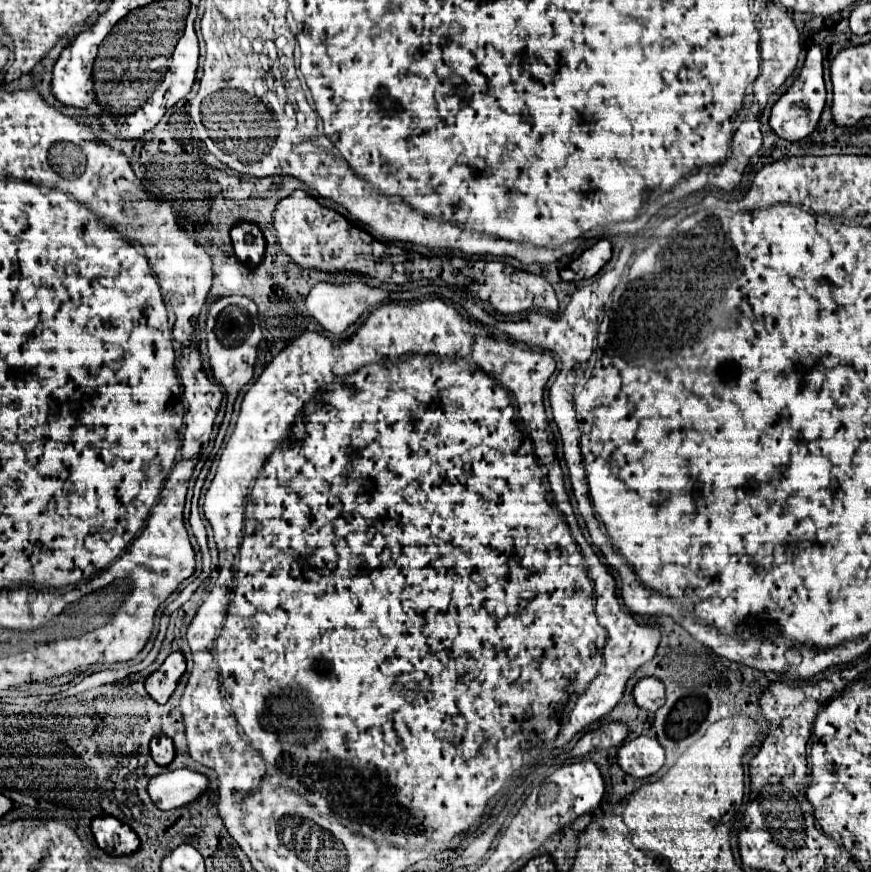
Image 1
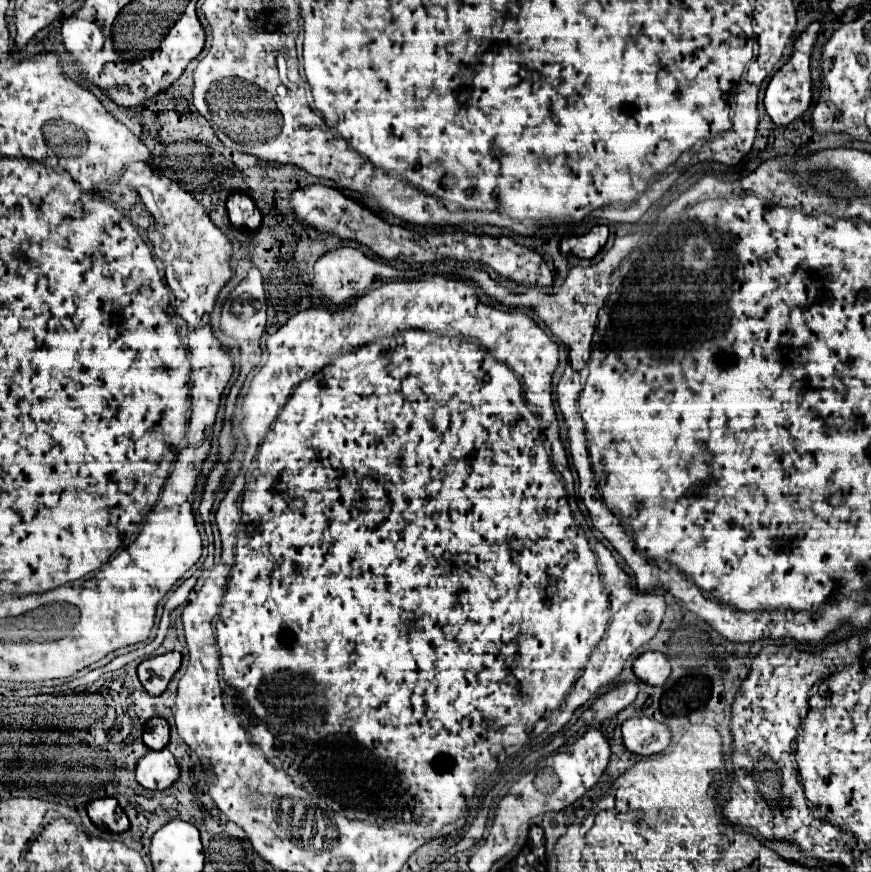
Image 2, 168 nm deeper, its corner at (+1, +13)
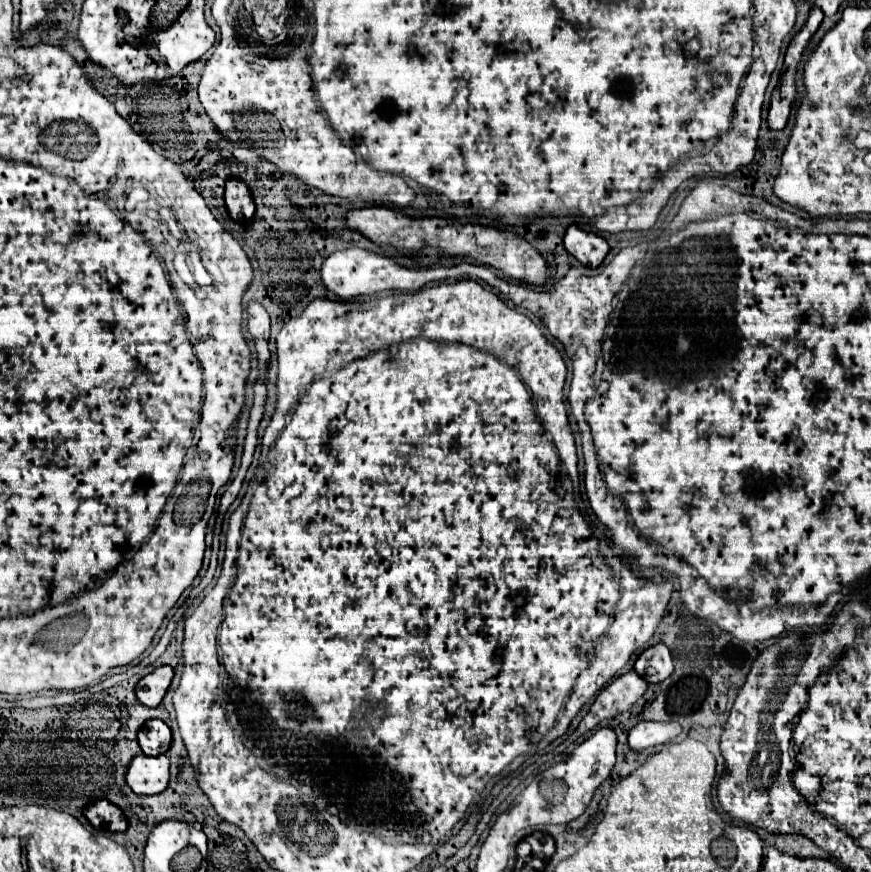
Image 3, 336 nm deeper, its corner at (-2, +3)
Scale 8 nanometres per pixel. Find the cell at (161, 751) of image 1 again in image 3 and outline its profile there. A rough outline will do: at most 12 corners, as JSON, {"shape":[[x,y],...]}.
{"shape":[[162,720],[138,732],[144,754],[164,754],[172,732]]}

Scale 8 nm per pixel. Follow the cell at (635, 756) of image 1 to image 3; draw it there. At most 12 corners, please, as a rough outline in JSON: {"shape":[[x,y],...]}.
{"shape":[[638,722],[632,750],[662,746],[680,732],[676,722]]}

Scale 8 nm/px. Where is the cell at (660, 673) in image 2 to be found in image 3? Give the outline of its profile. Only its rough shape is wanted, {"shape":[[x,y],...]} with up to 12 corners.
{"shape":[[652,644],[634,668],[646,682],[658,684],[674,670],[666,644]]}

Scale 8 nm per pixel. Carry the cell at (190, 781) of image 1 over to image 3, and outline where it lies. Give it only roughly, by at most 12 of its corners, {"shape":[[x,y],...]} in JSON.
{"shape":[[166,754],[132,758],[126,784],[134,794],[168,786]]}

